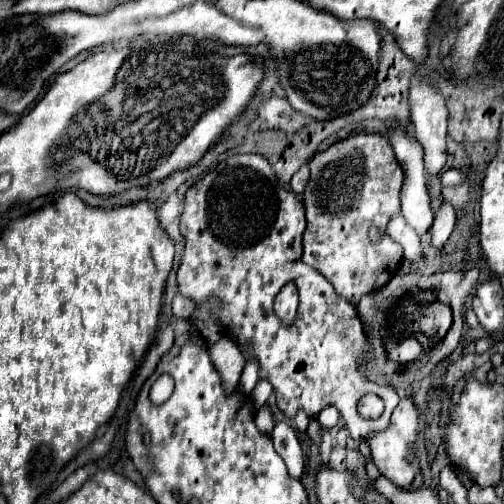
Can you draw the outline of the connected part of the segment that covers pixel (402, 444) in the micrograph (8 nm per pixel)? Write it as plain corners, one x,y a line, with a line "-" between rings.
406,398
396,406
396,410
392,414
392,424
388,430
378,433
370,439
372,461
380,470
380,474
386,476
388,480
392,480
398,488
410,486
414,476
420,472
418,460
408,458
410,444
416,444
416,440
418,440
418,406
412,398

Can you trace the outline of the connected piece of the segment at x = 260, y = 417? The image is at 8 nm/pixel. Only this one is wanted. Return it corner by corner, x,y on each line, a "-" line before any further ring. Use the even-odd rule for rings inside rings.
262,406
258,412
256,412
256,426
260,428
260,432
264,434
270,434
272,428
274,428
274,416
272,416
272,410
270,406

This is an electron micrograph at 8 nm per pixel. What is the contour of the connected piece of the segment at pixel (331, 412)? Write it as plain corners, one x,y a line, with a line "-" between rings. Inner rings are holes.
330,406
330,408
326,408
326,410
322,410
322,412
318,414
318,422
320,422
322,428
332,428
332,426
336,426
338,416
340,416
338,410
336,410
334,406

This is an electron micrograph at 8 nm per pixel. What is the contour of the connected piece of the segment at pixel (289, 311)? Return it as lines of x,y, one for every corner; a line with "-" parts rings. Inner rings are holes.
293,282
285,285
276,300
274,300
274,312
280,316
280,322
292,324
290,318
296,316
296,304
298,304
298,292

